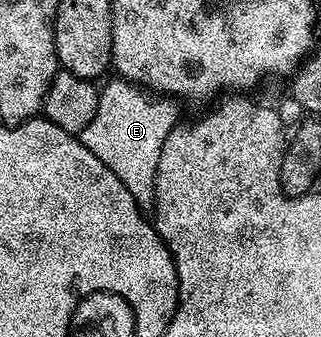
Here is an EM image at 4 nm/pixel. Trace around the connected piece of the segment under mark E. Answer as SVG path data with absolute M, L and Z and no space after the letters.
M113 79L101 86L96 115L92 123L84 127L80 139L124 187L128 187L132 199L136 199L138 208L143 211L153 210L154 188L156 187L156 163L160 163L160 147L164 139L179 124L177 100L166 95L147 91L140 85L125 79Z

